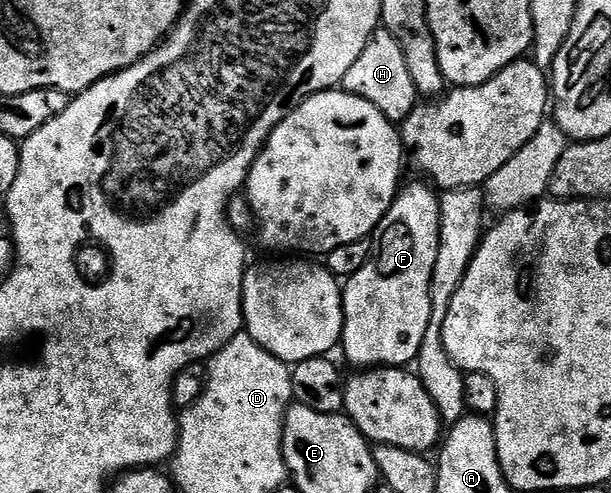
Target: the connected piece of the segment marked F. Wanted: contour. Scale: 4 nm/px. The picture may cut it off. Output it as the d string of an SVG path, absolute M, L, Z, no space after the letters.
M420 181L407 182L397 192L370 238L372 258L362 271L347 278L342 289L342 350L345 359L360 371L411 366L426 336L432 314L434 263L440 246L440 198L431 184Z

